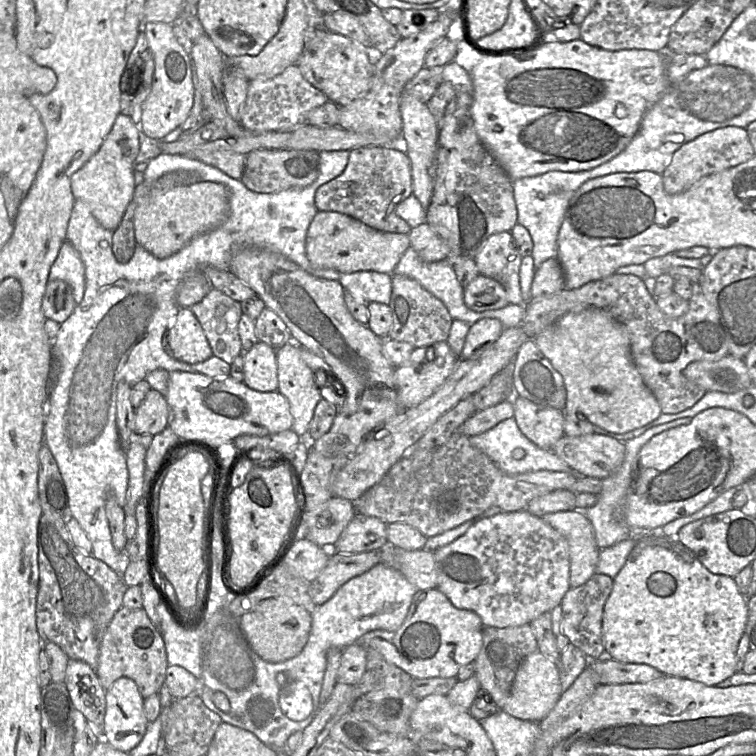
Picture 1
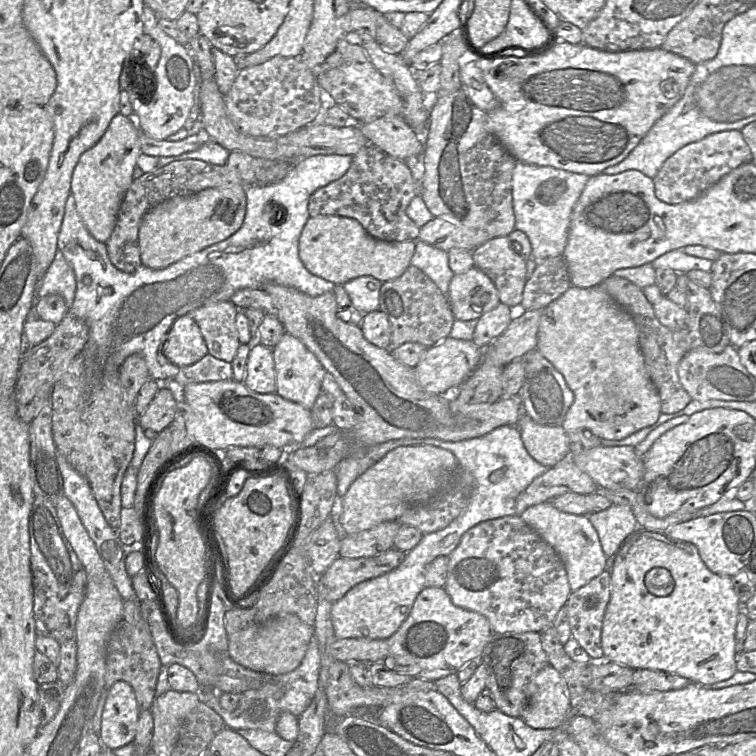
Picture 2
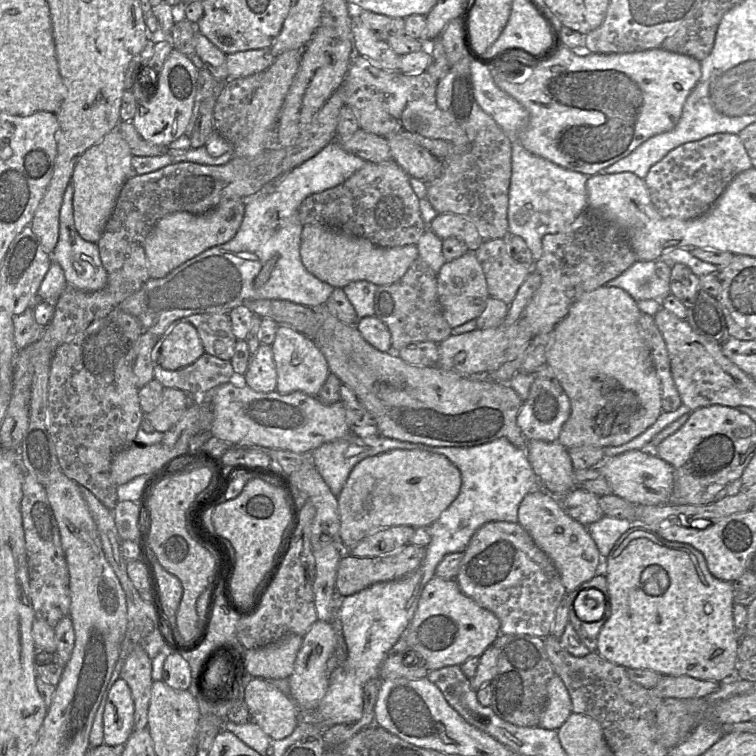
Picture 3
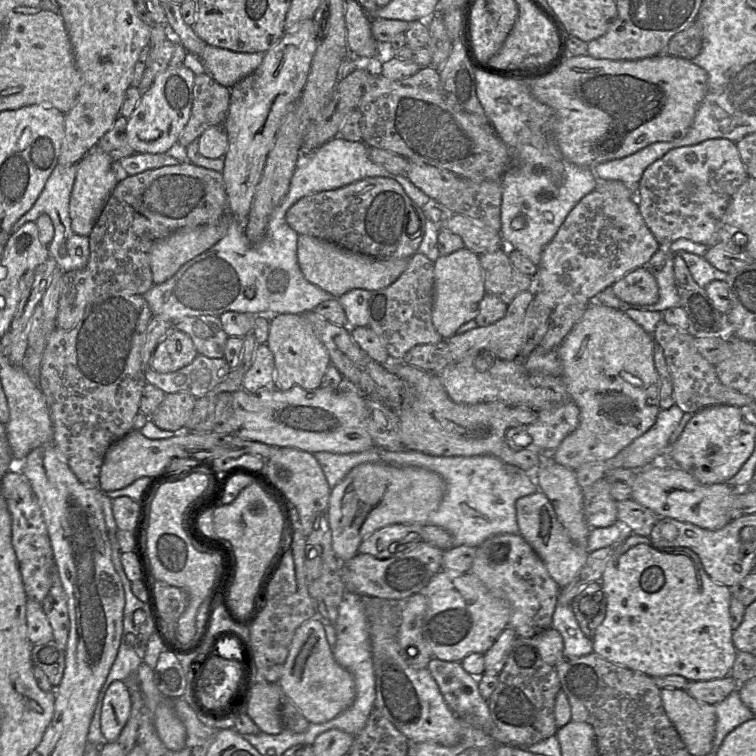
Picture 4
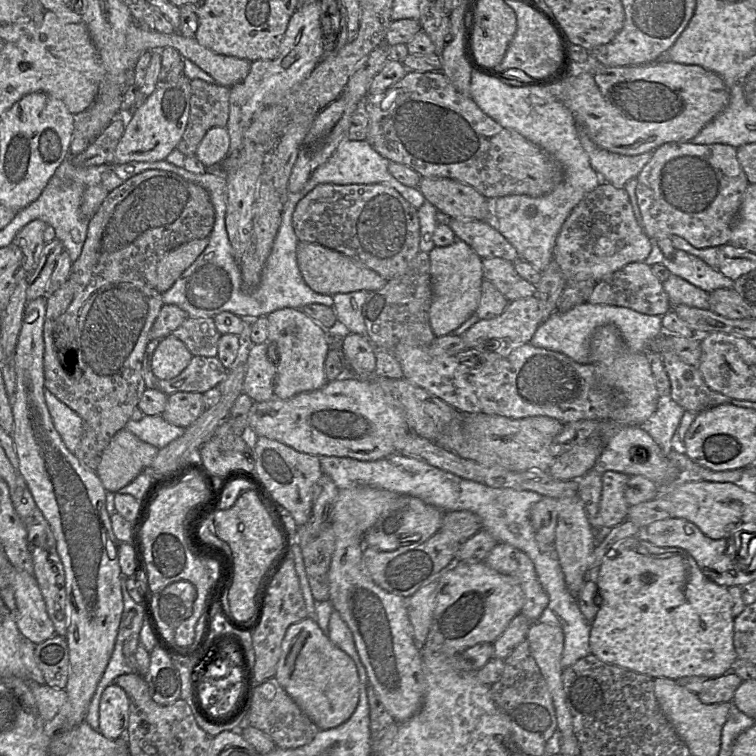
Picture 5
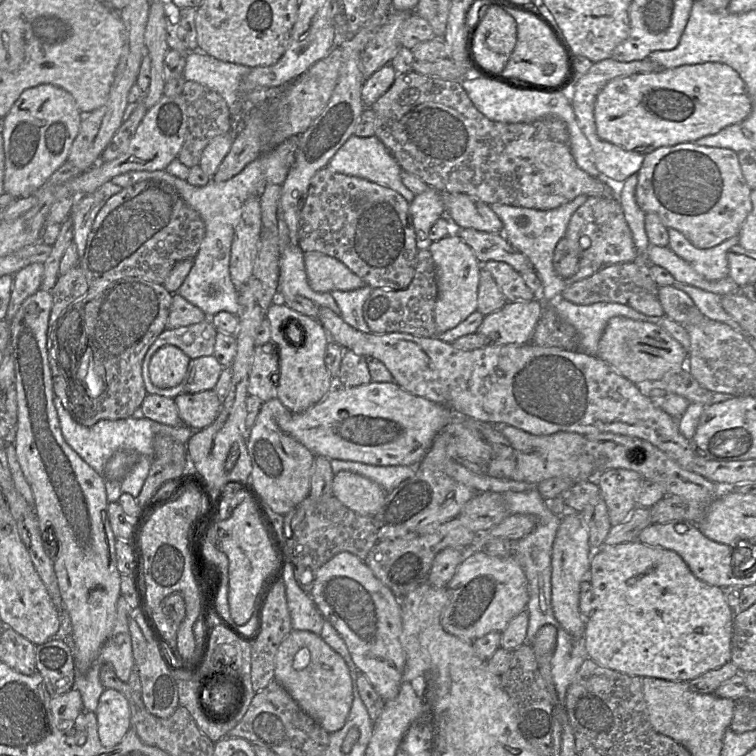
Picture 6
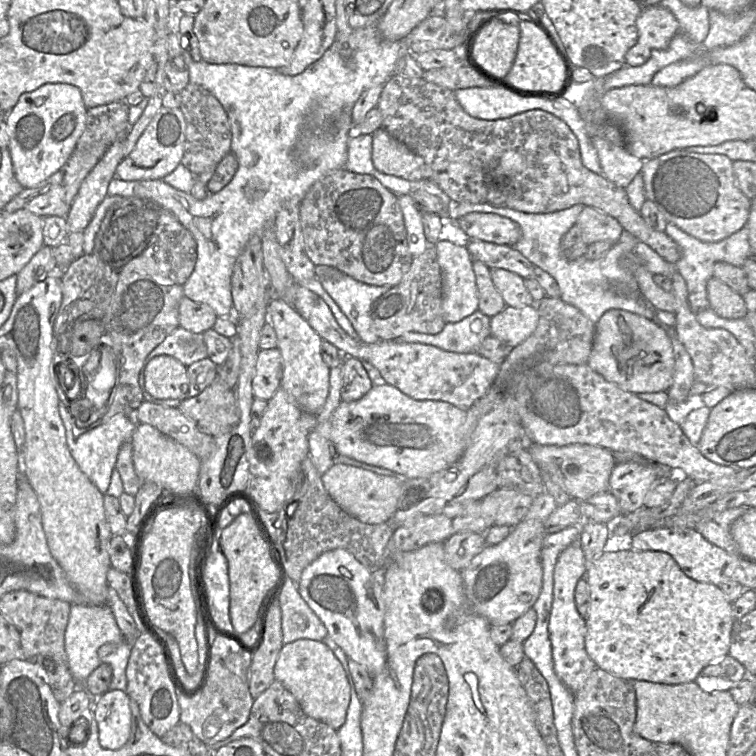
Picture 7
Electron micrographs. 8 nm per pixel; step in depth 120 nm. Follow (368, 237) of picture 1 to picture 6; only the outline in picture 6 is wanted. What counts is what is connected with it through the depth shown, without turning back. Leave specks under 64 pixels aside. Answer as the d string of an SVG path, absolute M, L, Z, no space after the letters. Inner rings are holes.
M305 252L304 264L308 284L315 292L350 291L366 286L345 264L323 253Z

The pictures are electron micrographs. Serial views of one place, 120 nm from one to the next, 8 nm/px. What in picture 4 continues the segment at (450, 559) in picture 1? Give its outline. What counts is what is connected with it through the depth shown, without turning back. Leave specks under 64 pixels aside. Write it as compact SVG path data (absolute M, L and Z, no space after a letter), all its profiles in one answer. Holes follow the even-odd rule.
M520 534L495 535L476 547L470 568L494 595L505 597L511 607L511 627L517 637L532 638L552 625L561 588L549 575L543 561Z

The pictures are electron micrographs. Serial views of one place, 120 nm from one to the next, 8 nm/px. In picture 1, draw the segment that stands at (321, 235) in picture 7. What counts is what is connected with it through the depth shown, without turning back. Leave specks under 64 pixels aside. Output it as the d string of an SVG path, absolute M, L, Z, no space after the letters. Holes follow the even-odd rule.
M403 146L357 147L350 151L344 171L336 178L320 186L315 193L315 205L318 211L336 211L355 218L367 226L382 232L409 234L410 225L400 218L396 206L412 194L411 163Z

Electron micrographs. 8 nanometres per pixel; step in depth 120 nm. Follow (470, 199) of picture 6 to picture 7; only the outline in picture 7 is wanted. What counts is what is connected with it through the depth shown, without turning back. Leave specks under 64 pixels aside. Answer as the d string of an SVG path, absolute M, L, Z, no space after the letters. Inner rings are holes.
M471 212L456 220L458 228L462 231L463 241L478 239L499 245L514 246L522 236L522 230L518 223L492 213Z

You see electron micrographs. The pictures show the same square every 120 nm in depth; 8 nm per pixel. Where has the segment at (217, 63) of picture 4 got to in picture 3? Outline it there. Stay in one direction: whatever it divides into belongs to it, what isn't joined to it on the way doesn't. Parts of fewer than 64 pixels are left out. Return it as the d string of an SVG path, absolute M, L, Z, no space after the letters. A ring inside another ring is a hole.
M262 48L226 55L228 79L251 76L266 70L274 61L270 49Z

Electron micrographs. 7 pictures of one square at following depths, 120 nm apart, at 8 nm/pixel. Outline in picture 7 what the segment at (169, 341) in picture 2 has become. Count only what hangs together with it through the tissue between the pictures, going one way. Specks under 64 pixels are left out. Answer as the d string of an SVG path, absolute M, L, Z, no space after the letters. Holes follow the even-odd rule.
M156 356L145 368L144 384L153 398L184 400L189 386L187 367L172 356Z

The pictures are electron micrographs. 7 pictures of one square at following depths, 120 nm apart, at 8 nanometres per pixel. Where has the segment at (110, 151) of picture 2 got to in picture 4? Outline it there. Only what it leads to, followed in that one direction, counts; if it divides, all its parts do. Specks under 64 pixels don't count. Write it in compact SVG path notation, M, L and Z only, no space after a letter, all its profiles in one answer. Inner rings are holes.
M92 148L78 163L77 172L72 188L69 214L71 228L74 233L89 236L108 197L118 183L113 171L111 157L100 148Z

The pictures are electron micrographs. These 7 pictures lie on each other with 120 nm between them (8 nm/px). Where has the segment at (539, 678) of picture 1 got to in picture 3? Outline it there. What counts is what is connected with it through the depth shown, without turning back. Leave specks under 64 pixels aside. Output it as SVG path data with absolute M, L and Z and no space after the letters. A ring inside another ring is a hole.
M554 675L547 686L547 703L540 718L539 727L558 730L572 713L572 702L568 690L558 675Z

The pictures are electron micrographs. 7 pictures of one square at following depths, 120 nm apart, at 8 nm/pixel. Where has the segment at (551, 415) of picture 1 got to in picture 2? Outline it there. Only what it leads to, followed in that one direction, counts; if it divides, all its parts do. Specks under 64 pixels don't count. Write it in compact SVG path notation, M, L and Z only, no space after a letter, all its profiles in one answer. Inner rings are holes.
M521 414L516 424L529 455L547 469L569 458L568 434L562 426L545 426Z

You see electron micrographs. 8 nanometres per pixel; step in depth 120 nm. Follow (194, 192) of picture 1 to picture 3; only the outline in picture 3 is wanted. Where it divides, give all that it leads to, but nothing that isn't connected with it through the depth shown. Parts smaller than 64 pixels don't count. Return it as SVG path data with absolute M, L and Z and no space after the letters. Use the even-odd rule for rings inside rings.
M231 199L205 214L177 212L160 219L144 244L150 278L164 278L172 270L205 250L228 242L240 227L244 210L245 200Z

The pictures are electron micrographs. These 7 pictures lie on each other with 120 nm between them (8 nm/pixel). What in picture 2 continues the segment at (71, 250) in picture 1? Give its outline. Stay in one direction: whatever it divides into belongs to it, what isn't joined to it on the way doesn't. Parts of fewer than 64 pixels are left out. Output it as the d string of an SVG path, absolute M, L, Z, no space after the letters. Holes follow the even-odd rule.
M57 250L49 268L43 275L37 288L36 299L49 294L58 294L63 297L66 306L73 304L76 291L76 278L73 269L63 254Z

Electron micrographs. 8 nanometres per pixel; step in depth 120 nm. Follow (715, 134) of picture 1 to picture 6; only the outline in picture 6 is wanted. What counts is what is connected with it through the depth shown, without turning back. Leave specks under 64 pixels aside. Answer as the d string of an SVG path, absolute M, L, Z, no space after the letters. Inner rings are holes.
M683 142L663 146L645 155L638 171L636 201L647 214L654 213L668 229L682 233L695 247L709 249L738 236L752 209L751 189L746 183L738 161L738 153L731 149Z

